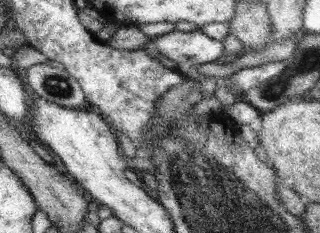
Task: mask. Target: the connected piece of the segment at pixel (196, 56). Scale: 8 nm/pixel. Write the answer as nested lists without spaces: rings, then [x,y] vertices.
[[[199,29],[190,33],[176,30],[152,39],[151,43],[160,55],[172,59],[178,73],[187,78],[197,77],[196,68],[199,65],[217,62],[222,59],[224,52],[221,41],[212,39]]]

